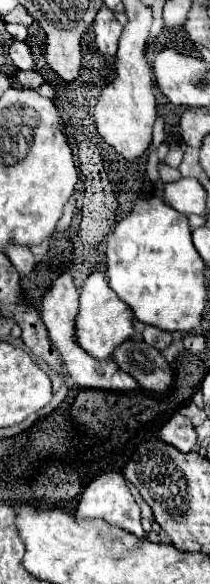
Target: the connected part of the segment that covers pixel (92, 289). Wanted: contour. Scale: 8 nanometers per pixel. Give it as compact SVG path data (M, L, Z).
M94 272L86 278L80 292L80 308L76 316L76 342L82 350L92 354L92 358L108 358L116 346L132 336L132 312L130 308L116 298L112 288L108 286L106 272Z

